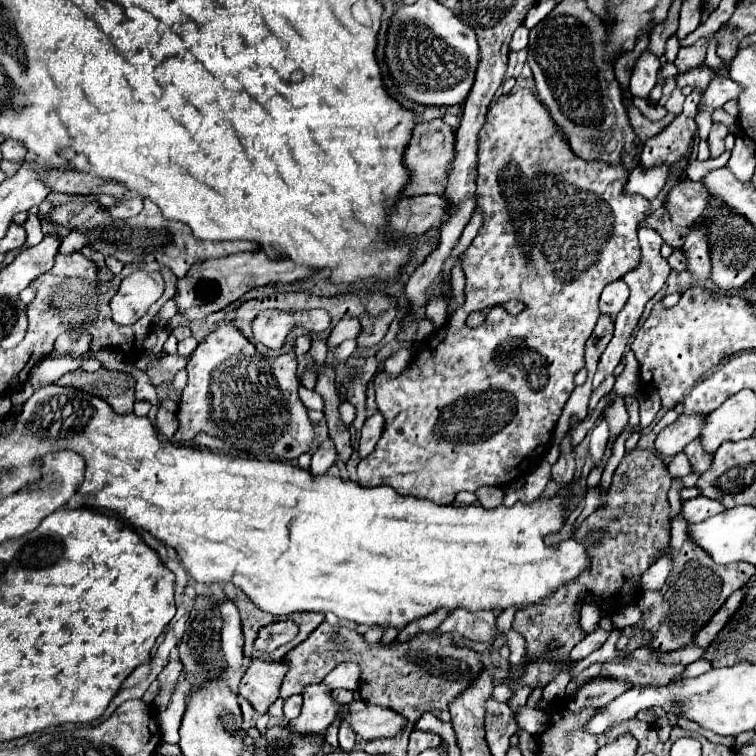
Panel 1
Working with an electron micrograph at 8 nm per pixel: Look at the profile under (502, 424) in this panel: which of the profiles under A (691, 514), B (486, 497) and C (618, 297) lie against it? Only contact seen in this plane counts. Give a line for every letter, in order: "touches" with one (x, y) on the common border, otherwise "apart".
A: apart
B: touches (487, 485)
C: touches (601, 293)

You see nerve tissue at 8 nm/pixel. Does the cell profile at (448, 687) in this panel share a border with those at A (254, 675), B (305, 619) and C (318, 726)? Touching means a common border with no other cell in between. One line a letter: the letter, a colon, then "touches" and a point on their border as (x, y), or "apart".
A: touches (283, 677)
B: touches (308, 636)
C: touches (309, 685)

